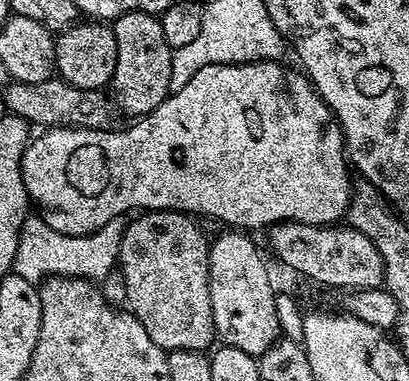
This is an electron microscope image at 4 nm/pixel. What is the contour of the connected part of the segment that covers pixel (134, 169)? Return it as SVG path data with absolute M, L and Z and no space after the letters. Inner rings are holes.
M263 61L261 63L233 63L232 65L204 65L184 89L175 91L166 96L166 100L159 105L151 115L143 115L131 125L127 131L114 131L115 129L103 129L97 131L91 127L71 127L69 125L59 125L43 130L42 135L35 134L22 153L22 184L26 187L29 198L46 207L44 218L52 229L56 229L65 235L79 234L80 227L77 227L78 219L74 215L66 215L66 203L74 207L78 203L78 194L82 191L82 178L86 171L82 168L82 163L78 160L78 155L86 151L86 143L90 147L95 147L102 154L102 163L106 166L106 171L110 174L110 183L114 186L114 192L106 191L102 195L102 208L91 217L91 228L97 229L103 223L111 222L122 210L125 209L125 199L131 195L138 203L144 205L146 211L180 211L183 213L193 213L195 216L210 214L212 218L219 219L231 228L250 229L246 227L263 227L269 229L276 223L307 223L308 225L324 225L325 223L334 225L345 216L346 210L350 207L352 198L352 183L350 187L351 168L348 166L348 155L344 150L344 136L338 120L334 118L331 110L323 101L322 96L314 90L314 84L301 70L285 71L283 64L278 61Z

